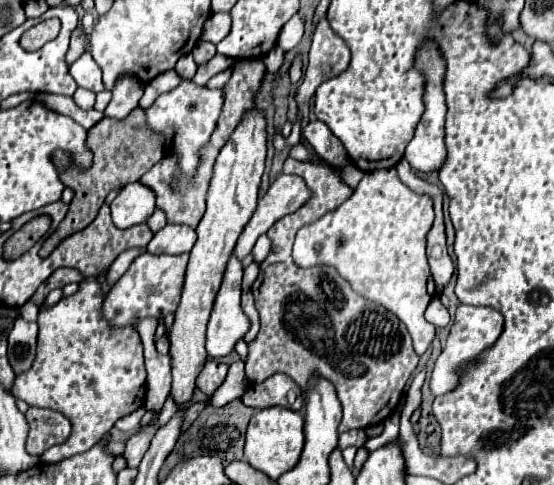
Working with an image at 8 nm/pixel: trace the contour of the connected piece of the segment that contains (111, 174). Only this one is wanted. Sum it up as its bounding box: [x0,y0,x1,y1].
[39,106,163,258]

